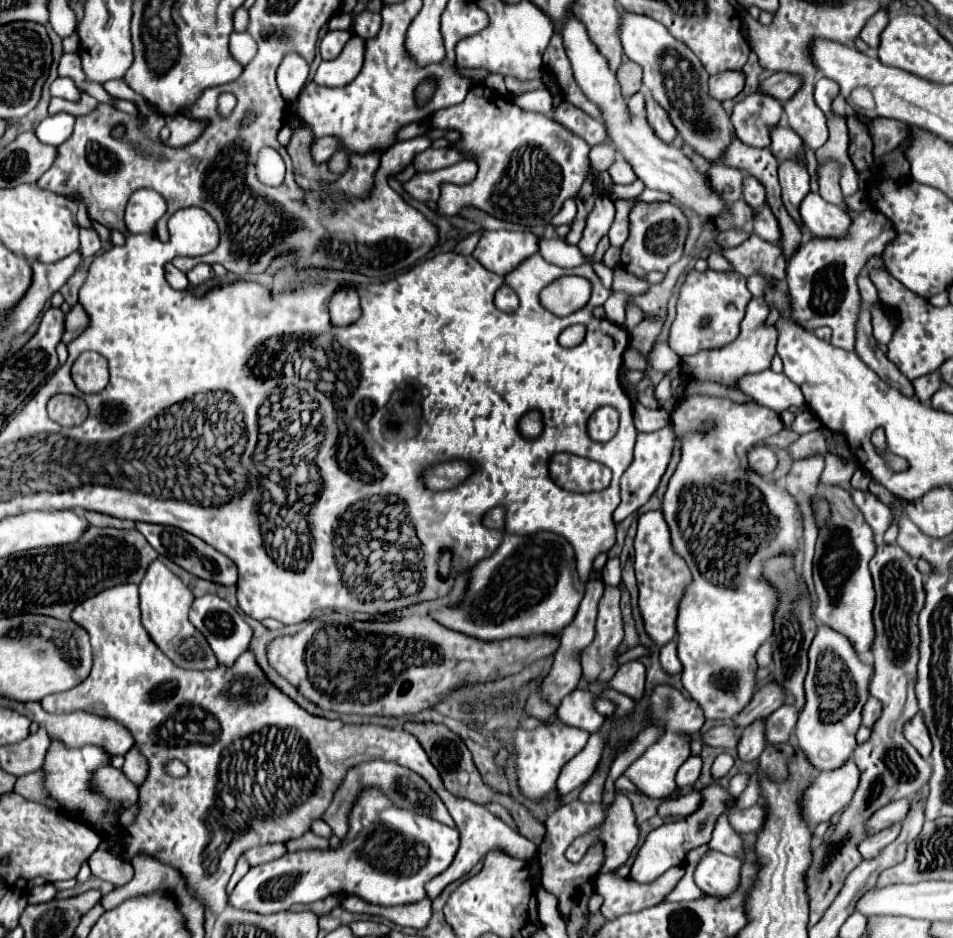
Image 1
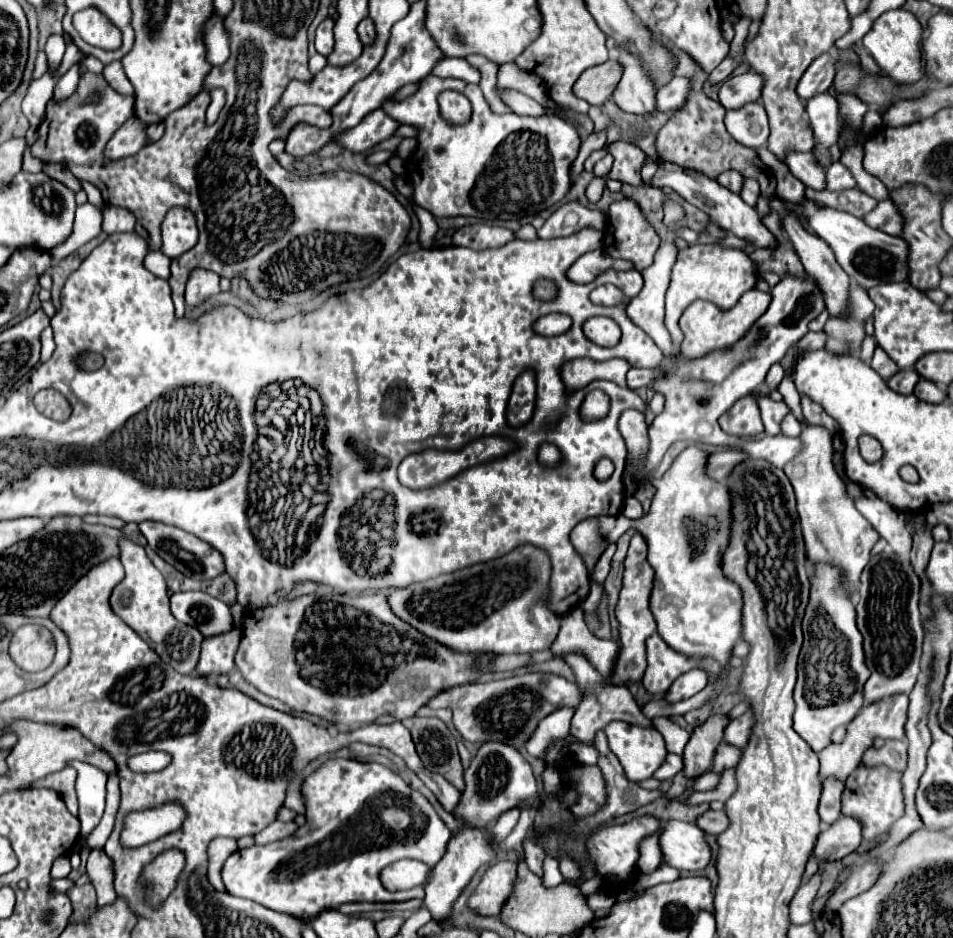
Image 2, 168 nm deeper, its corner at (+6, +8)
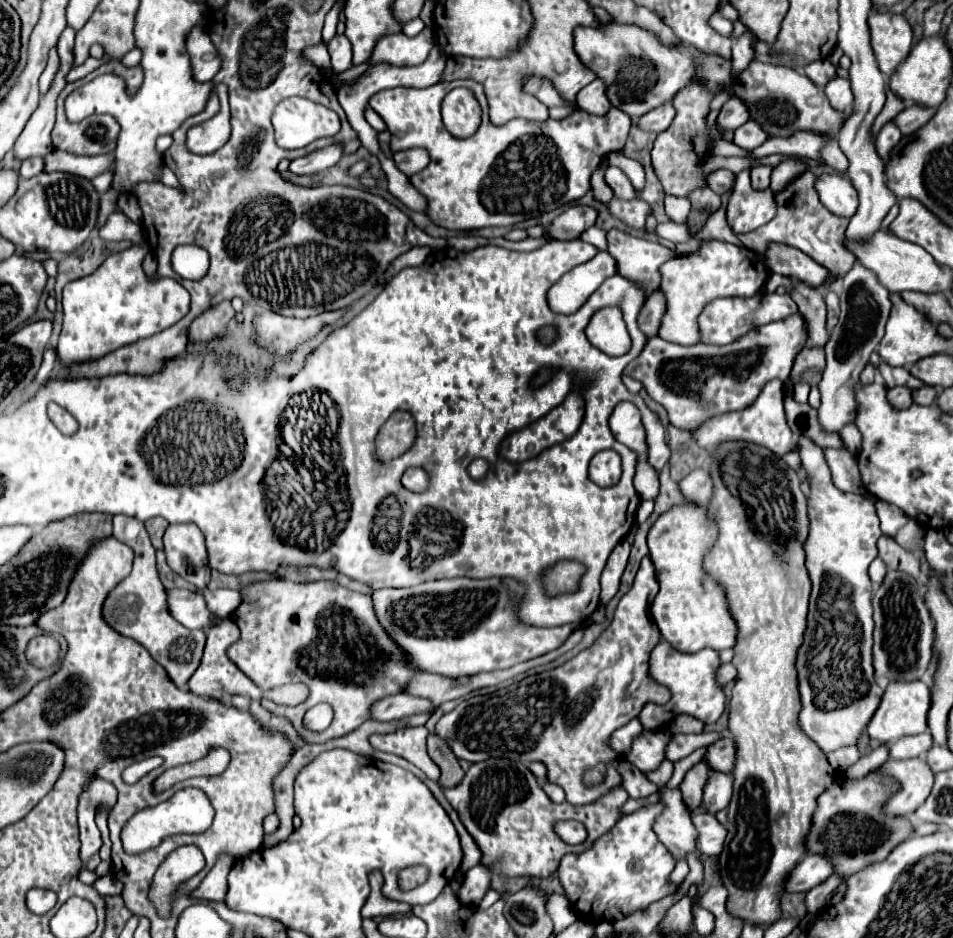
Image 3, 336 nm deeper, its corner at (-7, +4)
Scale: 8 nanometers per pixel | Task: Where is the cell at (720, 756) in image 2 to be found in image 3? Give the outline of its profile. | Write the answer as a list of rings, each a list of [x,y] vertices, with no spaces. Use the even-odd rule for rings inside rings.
[[[710,772],[708,782],[704,786],[704,808],[708,814],[718,814],[724,810],[730,802],[732,796],[732,776],[730,774],[720,774],[720,772]]]

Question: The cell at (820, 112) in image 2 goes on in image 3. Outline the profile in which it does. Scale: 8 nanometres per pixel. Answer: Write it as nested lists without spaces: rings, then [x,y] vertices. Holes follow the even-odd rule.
[[[832,78],[828,80],[828,84],[824,86],[824,94],[828,96],[830,100],[830,106],[836,108],[836,110],[848,110],[852,108],[852,102],[854,102],[854,96],[852,96],[852,90],[850,90],[850,80],[846,78]]]

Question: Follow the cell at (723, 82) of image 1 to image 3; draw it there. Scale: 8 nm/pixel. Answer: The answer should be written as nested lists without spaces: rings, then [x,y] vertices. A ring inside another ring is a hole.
[[[664,104],[664,106],[660,106],[656,110],[650,110],[648,114],[640,116],[636,120],[636,126],[640,126],[644,132],[656,132],[656,134],[660,134],[660,132],[664,132],[670,126],[670,122],[674,118],[674,112],[676,110],[674,110],[672,104]]]

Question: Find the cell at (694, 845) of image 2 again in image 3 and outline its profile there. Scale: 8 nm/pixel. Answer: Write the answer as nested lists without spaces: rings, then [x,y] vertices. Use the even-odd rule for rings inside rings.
[[[664,788],[660,792],[660,802],[664,804],[662,814],[654,822],[658,840],[674,854],[676,860],[686,858],[688,852],[696,852],[696,828],[692,826],[690,812],[684,808],[682,794],[678,788]]]

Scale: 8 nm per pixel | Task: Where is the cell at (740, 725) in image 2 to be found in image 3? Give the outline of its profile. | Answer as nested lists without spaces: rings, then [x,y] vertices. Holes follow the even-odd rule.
[[[730,736],[714,742],[706,754],[704,754],[704,760],[708,764],[710,770],[714,772],[730,772],[734,768],[734,762],[736,762],[736,746],[734,746],[734,740]]]

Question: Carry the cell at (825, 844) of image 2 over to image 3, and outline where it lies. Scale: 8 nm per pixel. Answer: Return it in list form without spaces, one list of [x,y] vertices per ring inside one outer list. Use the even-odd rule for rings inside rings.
[[[808,854],[796,864],[796,870],[784,882],[784,892],[808,892],[832,874],[832,864],[820,854]]]

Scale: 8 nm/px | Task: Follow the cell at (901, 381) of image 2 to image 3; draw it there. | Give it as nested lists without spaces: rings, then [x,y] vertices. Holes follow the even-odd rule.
[[[898,386],[898,388],[890,388],[888,390],[888,402],[892,402],[892,406],[896,406],[896,410],[904,410],[908,406],[912,406],[912,390]]]

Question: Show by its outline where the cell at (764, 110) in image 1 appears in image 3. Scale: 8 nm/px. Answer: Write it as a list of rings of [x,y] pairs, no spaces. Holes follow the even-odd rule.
[[[748,120],[746,124],[742,124],[736,132],[734,132],[734,144],[740,146],[742,150],[754,150],[758,148],[762,142],[768,140],[768,134],[760,128],[760,124]]]

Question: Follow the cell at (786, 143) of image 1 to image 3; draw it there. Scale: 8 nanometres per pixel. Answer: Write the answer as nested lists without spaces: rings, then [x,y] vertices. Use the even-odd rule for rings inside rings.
[[[822,174],[818,176],[816,190],[820,194],[822,204],[842,218],[852,218],[852,214],[858,210],[858,198],[856,188],[852,182],[848,182],[846,176],[834,176],[834,174]]]

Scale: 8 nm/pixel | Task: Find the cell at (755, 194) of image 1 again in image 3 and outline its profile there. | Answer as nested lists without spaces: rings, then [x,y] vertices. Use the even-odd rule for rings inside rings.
[[[716,170],[708,176],[708,186],[716,194],[724,194],[728,188],[732,188],[732,184],[734,184],[734,174],[730,170]]]

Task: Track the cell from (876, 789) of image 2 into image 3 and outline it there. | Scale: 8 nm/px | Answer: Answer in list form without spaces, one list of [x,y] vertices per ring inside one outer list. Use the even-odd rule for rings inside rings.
[[[890,758],[882,764],[882,770],[902,784],[902,790],[890,796],[884,810],[896,816],[910,816],[928,798],[934,784],[934,772],[924,762],[924,758],[910,760]]]

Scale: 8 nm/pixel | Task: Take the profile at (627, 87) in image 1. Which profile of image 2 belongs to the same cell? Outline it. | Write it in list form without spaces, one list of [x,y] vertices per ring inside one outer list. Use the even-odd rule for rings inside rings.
[[[607,60],[605,64],[593,66],[585,70],[575,82],[575,96],[587,100],[589,104],[603,104],[615,92],[619,78],[623,76],[623,68],[617,60]]]

